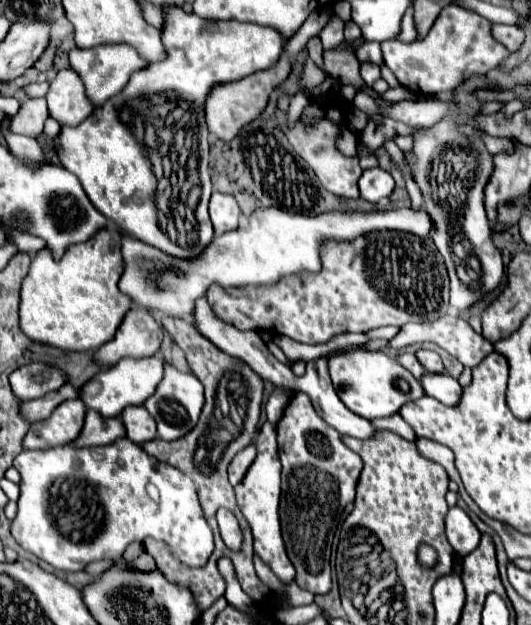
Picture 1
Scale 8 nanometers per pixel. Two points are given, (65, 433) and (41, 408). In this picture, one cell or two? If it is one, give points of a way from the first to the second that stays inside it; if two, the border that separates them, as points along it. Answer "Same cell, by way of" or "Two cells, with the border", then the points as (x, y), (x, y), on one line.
Two cells, with the border (30, 426), (49, 418), (55, 407), (63, 401), (78, 398)

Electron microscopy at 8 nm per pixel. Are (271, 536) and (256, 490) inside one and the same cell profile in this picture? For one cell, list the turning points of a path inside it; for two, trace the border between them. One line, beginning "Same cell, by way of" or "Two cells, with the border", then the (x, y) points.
Same cell, by way of (271, 522)

